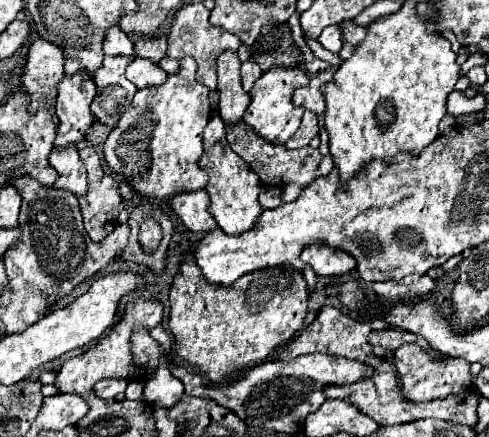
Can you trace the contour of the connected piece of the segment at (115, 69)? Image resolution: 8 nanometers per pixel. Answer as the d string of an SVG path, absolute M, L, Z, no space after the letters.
M105 56L101 68L93 74L97 96L93 98L91 112L101 124L117 126L119 118L131 104L137 88L125 78L125 68L135 56Z

